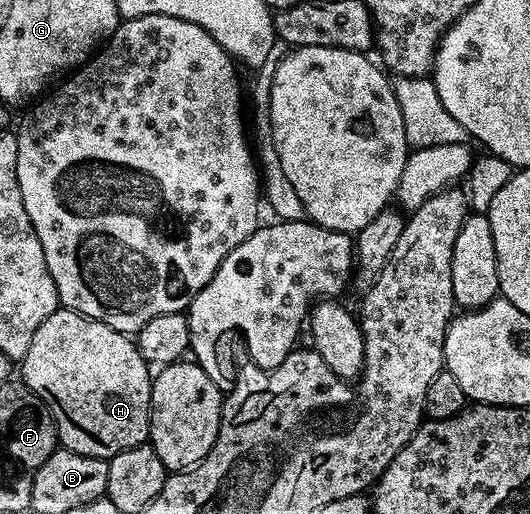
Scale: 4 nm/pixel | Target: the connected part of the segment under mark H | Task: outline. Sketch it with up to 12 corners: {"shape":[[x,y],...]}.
{"shape":[[57,308],[22,380],[63,449],[149,441],[154,374],[129,335]]}

